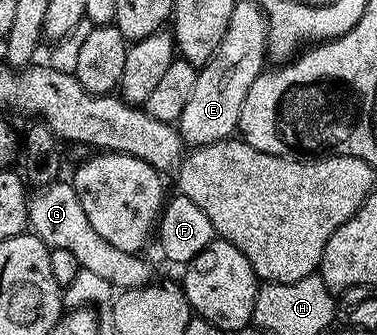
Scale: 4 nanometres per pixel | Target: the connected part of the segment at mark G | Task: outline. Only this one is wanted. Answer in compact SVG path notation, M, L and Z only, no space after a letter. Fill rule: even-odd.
M59 178L52 184L41 185L35 191L38 193L29 197L26 205L29 231L39 236L49 249L69 250L76 257L79 268L92 270L99 278L104 278L111 289L139 288L151 283L150 264L145 255L116 250L112 242L104 242L104 238L96 234L92 222L88 222L88 214L84 214L84 206L80 206L73 183L66 181L65 184L64 180Z

